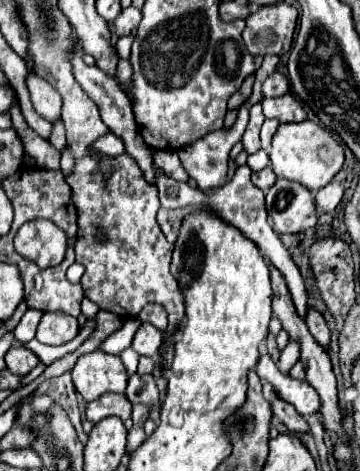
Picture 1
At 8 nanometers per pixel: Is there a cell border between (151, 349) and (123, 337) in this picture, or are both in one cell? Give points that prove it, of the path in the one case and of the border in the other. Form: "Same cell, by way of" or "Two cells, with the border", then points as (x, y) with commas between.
Two cells, with the border (131, 347), (134, 335), (136, 334), (136, 331), (140, 328), (140, 325), (143, 322)

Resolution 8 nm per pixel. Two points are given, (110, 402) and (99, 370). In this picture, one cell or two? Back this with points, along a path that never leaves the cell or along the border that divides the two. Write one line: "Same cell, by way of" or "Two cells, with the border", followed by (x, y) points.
Two cells, with the border (88, 402), (99, 399), (104, 393), (114, 392), (125, 394)

